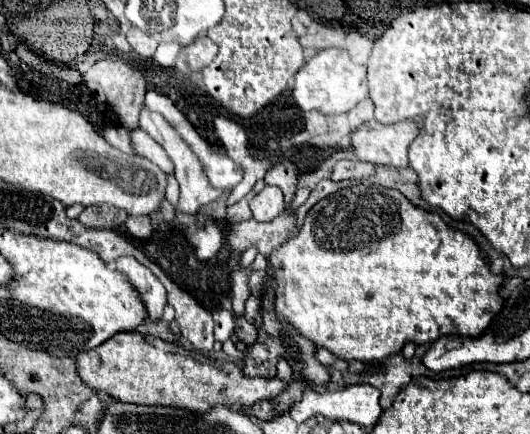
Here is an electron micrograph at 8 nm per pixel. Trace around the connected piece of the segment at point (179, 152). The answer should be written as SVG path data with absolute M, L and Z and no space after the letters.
M143 109L143 111L141 111L141 119L139 119L139 129L147 131L147 133L167 151L169 159L171 159L173 165L175 165L175 177L177 177L179 187L181 187L181 197L179 197L179 203L177 203L177 207L175 207L177 213L195 215L201 205L211 203L211 201L215 201L215 199L221 195L221 191L211 189L211 185L209 185L209 181L207 181L207 177L205 177L205 173L203 173L203 167L201 167L199 159L195 157L195 153L189 149L189 145L173 131L173 127L171 127L159 113L151 113L151 111Z

